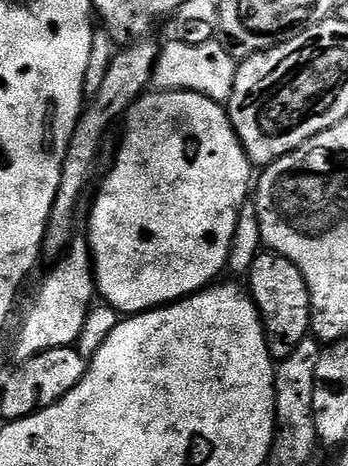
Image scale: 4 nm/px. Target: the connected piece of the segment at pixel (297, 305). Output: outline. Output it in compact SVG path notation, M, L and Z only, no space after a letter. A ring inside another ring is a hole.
M262 251L254 259L246 280L252 301L264 324L264 333L268 336L268 349L273 358L288 357L309 336L312 327L310 291L306 287L306 279L302 279L302 271L298 271L298 267L294 267L294 263L282 255Z

